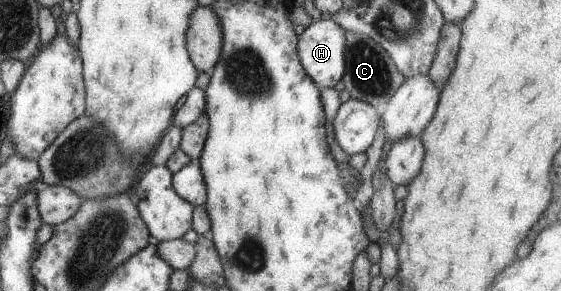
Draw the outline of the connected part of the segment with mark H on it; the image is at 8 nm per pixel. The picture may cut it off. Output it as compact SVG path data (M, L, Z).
M322 16L318 22L312 22L297 36L297 56L300 65L312 83L320 90L333 88L344 73L344 30L338 27L328 16Z

